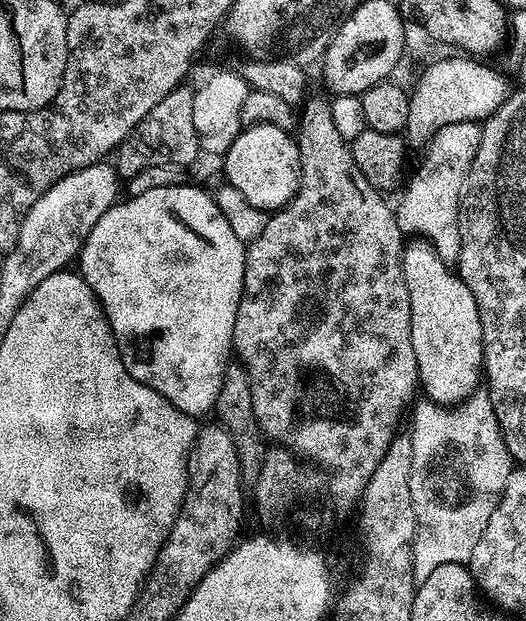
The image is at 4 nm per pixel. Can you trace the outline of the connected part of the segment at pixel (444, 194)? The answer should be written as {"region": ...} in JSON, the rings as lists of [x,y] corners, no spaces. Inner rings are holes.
{"region":[[[479,122],[450,124],[441,128],[426,147],[428,157],[424,164],[409,181],[400,204],[397,202],[394,207],[401,232],[412,230],[416,231],[412,233],[423,233],[442,261],[449,265],[455,264],[460,258],[460,194],[470,165],[478,153],[481,130]]]}

